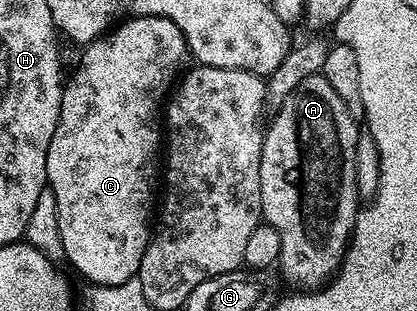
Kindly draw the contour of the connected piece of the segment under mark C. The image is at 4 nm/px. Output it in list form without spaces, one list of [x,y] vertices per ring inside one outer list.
[[[130,17],[121,20],[115,27],[109,29],[103,37],[97,37],[95,41],[83,46],[81,53],[84,54],[80,57],[80,66],[73,71],[69,81],[67,78],[64,85],[62,107],[58,115],[58,127],[54,131],[54,139],[50,139],[50,151],[46,155],[47,188],[51,189],[58,207],[58,231],[60,232],[60,242],[64,248],[63,260],[69,261],[92,285],[117,285],[118,283],[126,283],[139,274],[142,255],[150,240],[148,224],[151,221],[153,224],[154,221],[152,196],[158,193],[158,178],[162,173],[162,102],[169,96],[170,90],[181,72],[180,64],[183,63],[184,57],[186,61],[189,51],[182,31],[178,31],[178,27],[170,19],[165,17]]]

